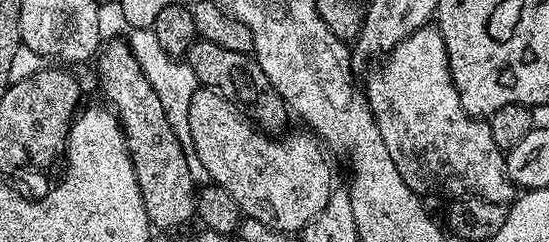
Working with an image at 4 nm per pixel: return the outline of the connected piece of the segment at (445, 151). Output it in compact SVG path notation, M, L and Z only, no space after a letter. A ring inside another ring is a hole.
M428 24L419 28L384 55L380 62L381 67L371 71L369 79L363 82L363 93L379 128L379 136L383 136L383 144L387 144L387 152L391 152L391 160L395 160L399 176L407 180L407 188L422 196L450 194L453 200L466 197L512 203L515 187L507 176L505 154L495 140L491 140L488 121L473 117L463 108L451 76L445 41L436 25Z

